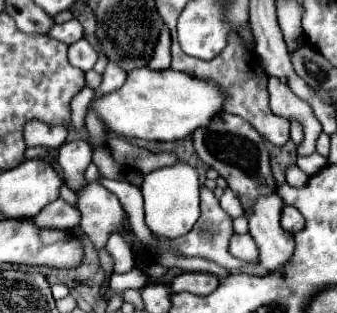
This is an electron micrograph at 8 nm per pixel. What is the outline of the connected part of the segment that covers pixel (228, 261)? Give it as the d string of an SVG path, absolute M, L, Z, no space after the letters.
M201 187L201 219L195 223L193 231L189 231L189 235L181 237L181 239L175 239L175 241L173 239L157 239L157 241L161 243L161 247L177 249L179 253L183 253L187 257L203 257L203 259L215 261L221 267L225 267L227 271L243 269L243 267L255 267L257 263L247 263L247 261L241 261L241 259L229 255L229 239L231 239L231 235L233 235L231 217L221 209L219 199L213 195L213 191L207 189L207 187Z

